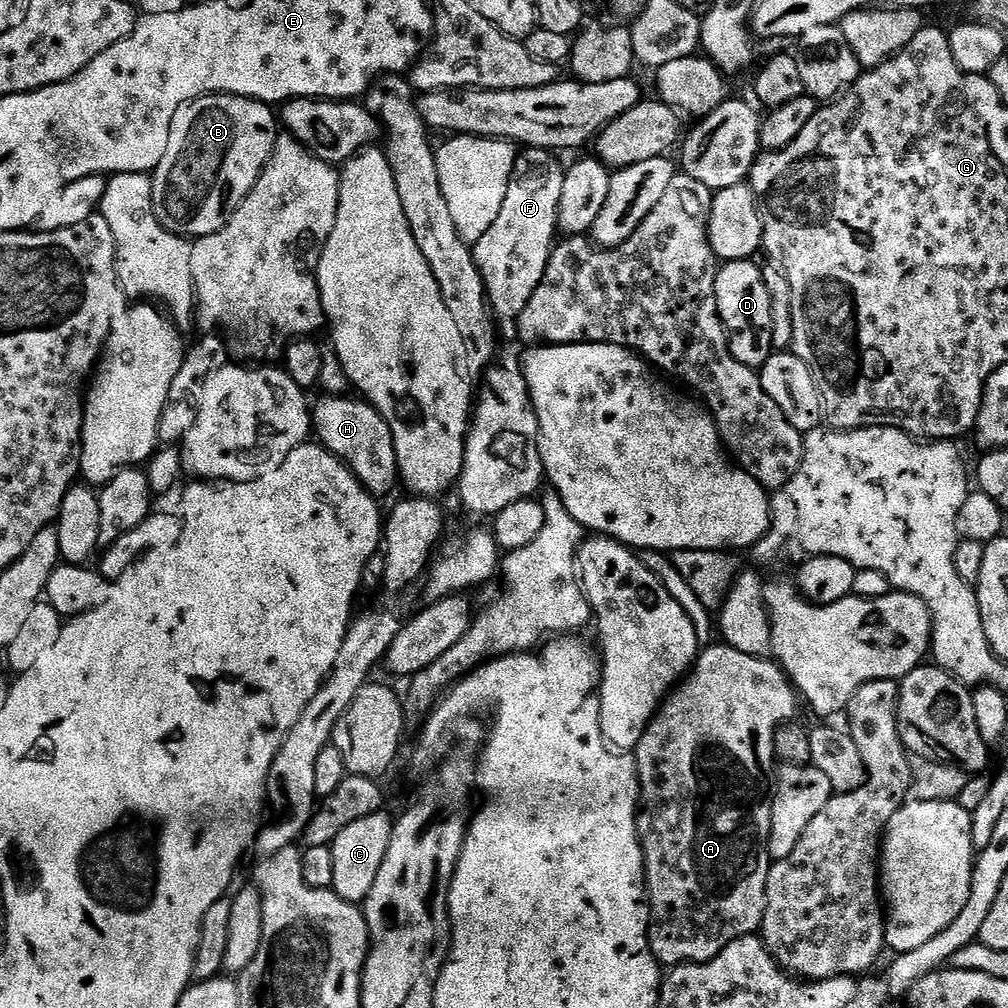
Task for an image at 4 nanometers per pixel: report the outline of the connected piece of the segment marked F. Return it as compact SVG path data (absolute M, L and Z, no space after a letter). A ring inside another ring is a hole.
M525 149L516 159L516 164L512 168L511 178L508 180L506 198L503 199L502 209L499 210L498 216L500 217L500 224L494 224L490 226L490 230L486 234L482 234L482 238L475 248L475 261L479 265L481 278L484 280L484 292L487 296L487 303L490 305L490 312L497 321L508 320L511 321L513 318L518 317L522 314L522 310L526 310L526 302L530 302L530 298L534 294L534 290L540 284L540 280L544 276L544 266L548 262L548 257L551 256L553 250L554 239L552 235L557 235L558 225L556 222L558 202L562 196L562 182L564 181L565 167L552 156L547 149ZM504 232L524 232L524 236L504 236Z

